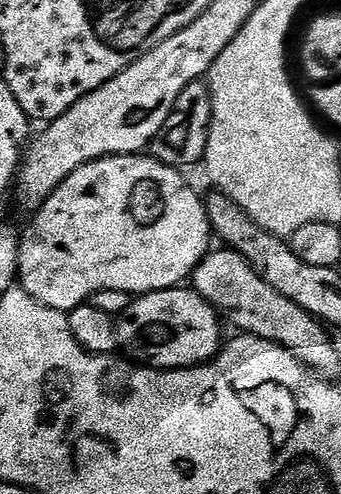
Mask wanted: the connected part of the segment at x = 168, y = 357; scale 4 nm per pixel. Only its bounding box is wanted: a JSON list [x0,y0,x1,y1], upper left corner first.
[117,287,224,369]

